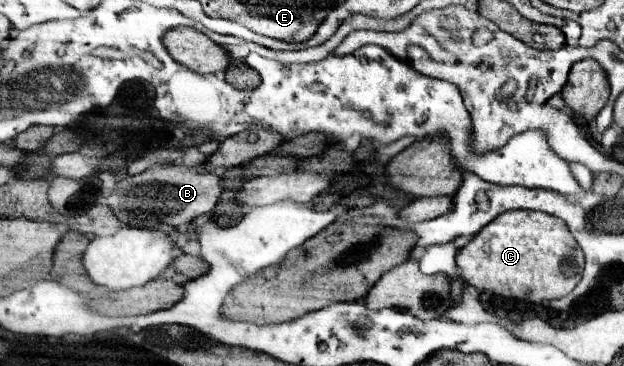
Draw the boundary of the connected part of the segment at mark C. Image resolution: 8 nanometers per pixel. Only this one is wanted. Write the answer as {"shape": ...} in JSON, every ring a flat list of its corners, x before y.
{"shape":[[509,210,503,212,503,216,497,216,487,228,481,228,479,234,475,234,455,258,459,266,459,278,463,278,465,284,471,284,479,292,493,292,503,298,515,298,525,300,533,304,541,304,543,300,555,300,567,296,583,274,583,252,577,246,575,238,571,236,567,224,563,220,535,210]]}

